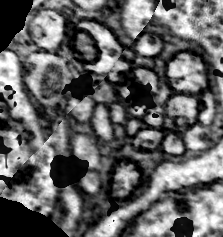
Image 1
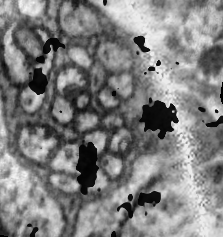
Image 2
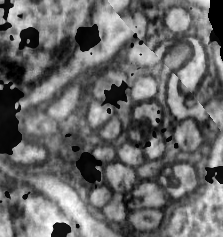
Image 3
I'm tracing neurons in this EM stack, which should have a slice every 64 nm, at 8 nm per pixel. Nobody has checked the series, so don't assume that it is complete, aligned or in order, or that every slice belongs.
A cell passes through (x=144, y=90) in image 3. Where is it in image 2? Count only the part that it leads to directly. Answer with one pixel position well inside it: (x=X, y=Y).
(x=76, y=54)

